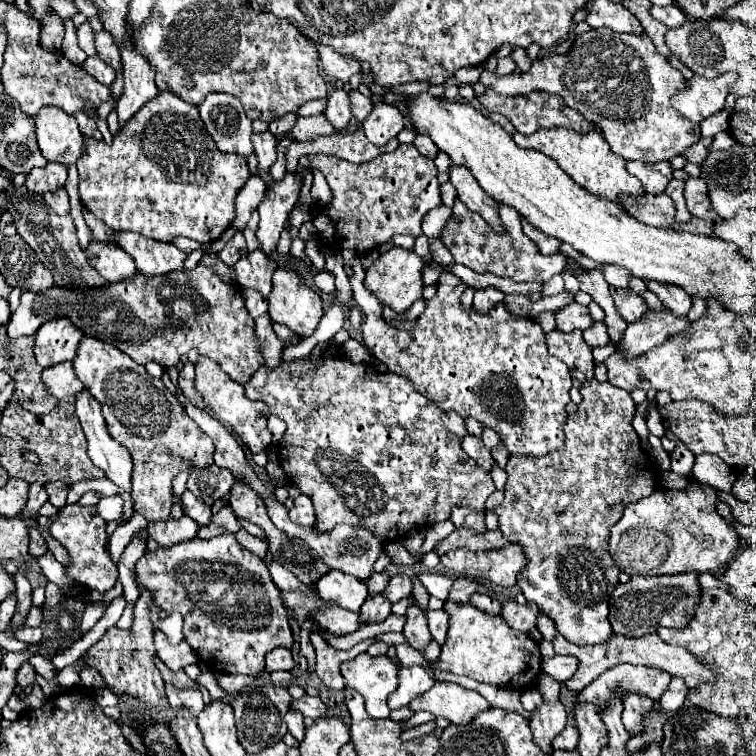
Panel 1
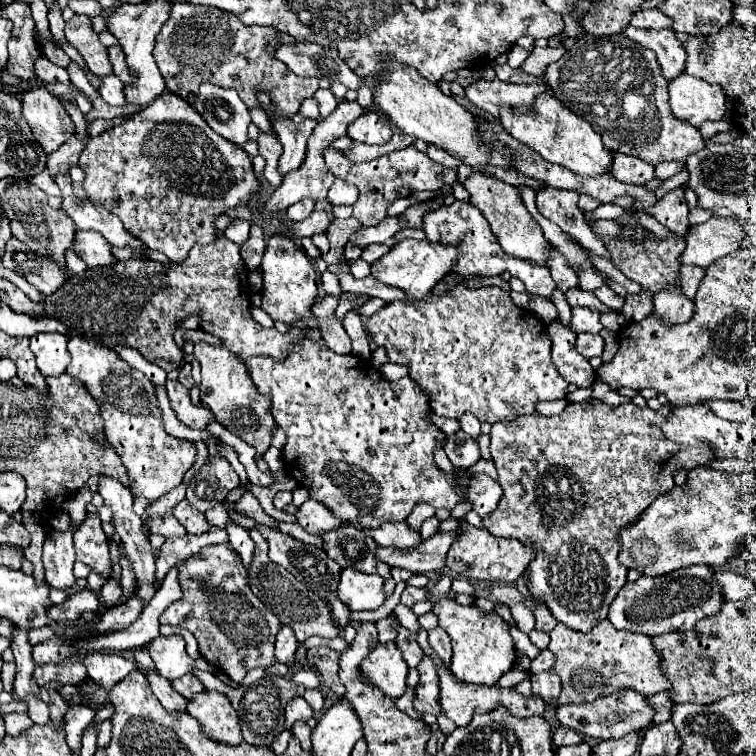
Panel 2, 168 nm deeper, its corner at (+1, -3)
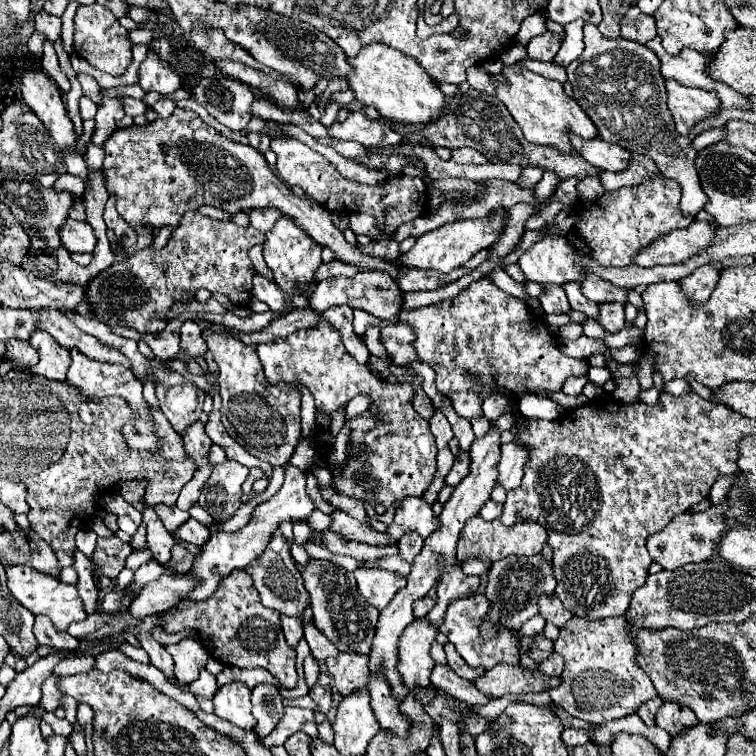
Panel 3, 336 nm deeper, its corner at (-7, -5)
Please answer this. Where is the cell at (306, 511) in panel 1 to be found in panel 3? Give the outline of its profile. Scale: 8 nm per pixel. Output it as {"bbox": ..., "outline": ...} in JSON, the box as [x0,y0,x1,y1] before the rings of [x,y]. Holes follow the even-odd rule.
{"bbox":[330,511,394,545],"outline":[[[334,511],[332,515],[332,523],[330,523],[330,531],[338,533],[344,539],[352,539],[352,541],[362,541],[362,543],[370,543],[370,545],[388,545],[394,543],[386,533],[378,533],[372,527],[352,519],[348,513],[344,511]]]}

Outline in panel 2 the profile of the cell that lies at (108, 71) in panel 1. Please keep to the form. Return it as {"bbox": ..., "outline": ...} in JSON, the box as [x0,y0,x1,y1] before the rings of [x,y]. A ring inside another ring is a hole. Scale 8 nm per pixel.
{"bbox":[100,75,126,107],"outline":[[[112,75],[112,77],[104,77],[102,87],[100,87],[100,95],[108,105],[118,105],[124,107],[126,105],[126,97],[124,97],[124,83]]]}

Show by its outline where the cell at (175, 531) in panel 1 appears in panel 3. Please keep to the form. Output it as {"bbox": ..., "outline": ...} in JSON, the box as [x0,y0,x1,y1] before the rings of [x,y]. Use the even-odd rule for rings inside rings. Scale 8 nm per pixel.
{"bbox":[154,505,190,535],"outline":[[[156,505],[154,507],[156,515],[160,515],[160,521],[164,523],[164,529],[174,535],[182,523],[186,523],[186,519],[190,517],[188,511],[180,511],[178,507],[168,507],[168,505]]]}

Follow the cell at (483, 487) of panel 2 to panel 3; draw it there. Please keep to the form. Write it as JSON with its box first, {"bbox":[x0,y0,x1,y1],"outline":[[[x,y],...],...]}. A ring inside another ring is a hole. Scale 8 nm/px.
{"bbox":[496,443,528,491],"outline":[[[504,443],[500,451],[502,453],[500,453],[500,463],[496,465],[496,471],[498,471],[496,483],[502,485],[506,491],[512,491],[520,487],[520,479],[524,475],[522,467],[526,463],[528,451],[518,443]]]}

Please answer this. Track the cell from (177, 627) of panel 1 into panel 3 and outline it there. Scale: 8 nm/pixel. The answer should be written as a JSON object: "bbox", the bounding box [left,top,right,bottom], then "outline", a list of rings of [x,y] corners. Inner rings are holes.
{"bbox":[252,685,284,737],"outline":[[[256,685],[252,689],[252,715],[256,717],[254,731],[260,737],[270,735],[284,717],[284,697],[276,685]]]}

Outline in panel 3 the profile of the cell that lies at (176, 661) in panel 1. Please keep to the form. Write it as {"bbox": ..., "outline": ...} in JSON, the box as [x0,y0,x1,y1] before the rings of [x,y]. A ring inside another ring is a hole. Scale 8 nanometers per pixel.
{"bbox":[166,639,210,683],"outline":[[[182,639],[176,645],[168,645],[166,651],[174,659],[174,675],[180,683],[192,683],[210,657],[208,649],[196,639]]]}

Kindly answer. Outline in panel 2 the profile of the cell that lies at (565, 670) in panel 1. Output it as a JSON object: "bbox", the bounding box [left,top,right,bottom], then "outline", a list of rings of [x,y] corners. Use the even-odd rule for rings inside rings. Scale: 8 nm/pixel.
{"bbox":[530,649,554,673],"outline":[[[544,649],[544,651],[540,651],[540,655],[536,659],[532,659],[530,673],[542,673],[552,665],[554,665],[554,655],[552,655],[550,649]]]}

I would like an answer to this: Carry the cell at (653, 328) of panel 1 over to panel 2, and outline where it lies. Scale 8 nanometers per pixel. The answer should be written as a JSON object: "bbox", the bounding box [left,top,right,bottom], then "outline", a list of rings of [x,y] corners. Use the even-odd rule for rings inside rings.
{"bbox":[654,285,694,323],"outline":[[[670,285],[668,289],[654,295],[654,313],[660,315],[666,323],[684,323],[694,313],[694,301],[688,299],[680,287]]]}

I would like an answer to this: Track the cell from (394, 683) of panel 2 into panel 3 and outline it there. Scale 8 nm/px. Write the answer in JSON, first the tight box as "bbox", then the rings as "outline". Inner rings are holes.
{"bbox":[396,619,438,691],"outline":[[[416,619],[400,635],[396,669],[400,671],[404,687],[410,691],[412,687],[416,687],[416,683],[430,685],[430,671],[434,667],[430,645],[434,643],[436,631],[438,629],[430,623]]]}

